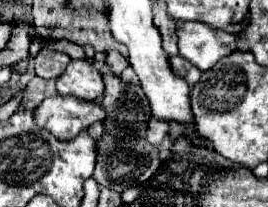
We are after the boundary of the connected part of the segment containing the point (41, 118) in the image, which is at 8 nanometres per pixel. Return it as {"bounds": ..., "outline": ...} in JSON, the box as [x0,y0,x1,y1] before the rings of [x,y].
{"bounds":[34,97,106,139],"outline":[[[50,97],[34,109],[34,123],[48,129],[58,139],[74,139],[82,129],[106,117],[104,109],[96,103],[80,101],[74,97]]]}

